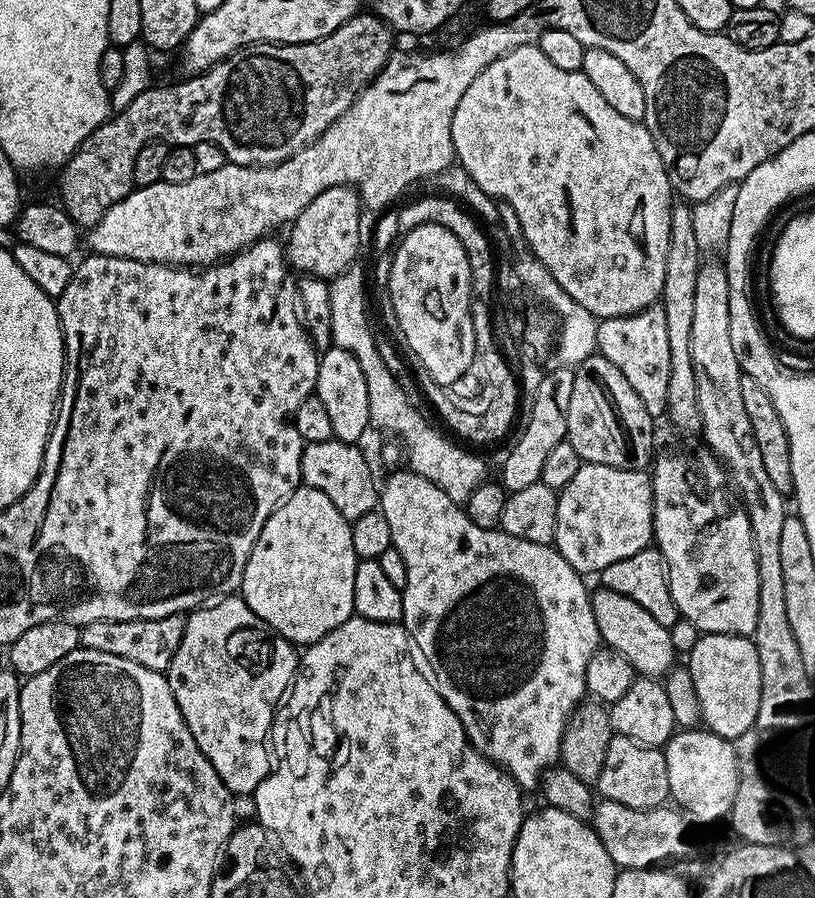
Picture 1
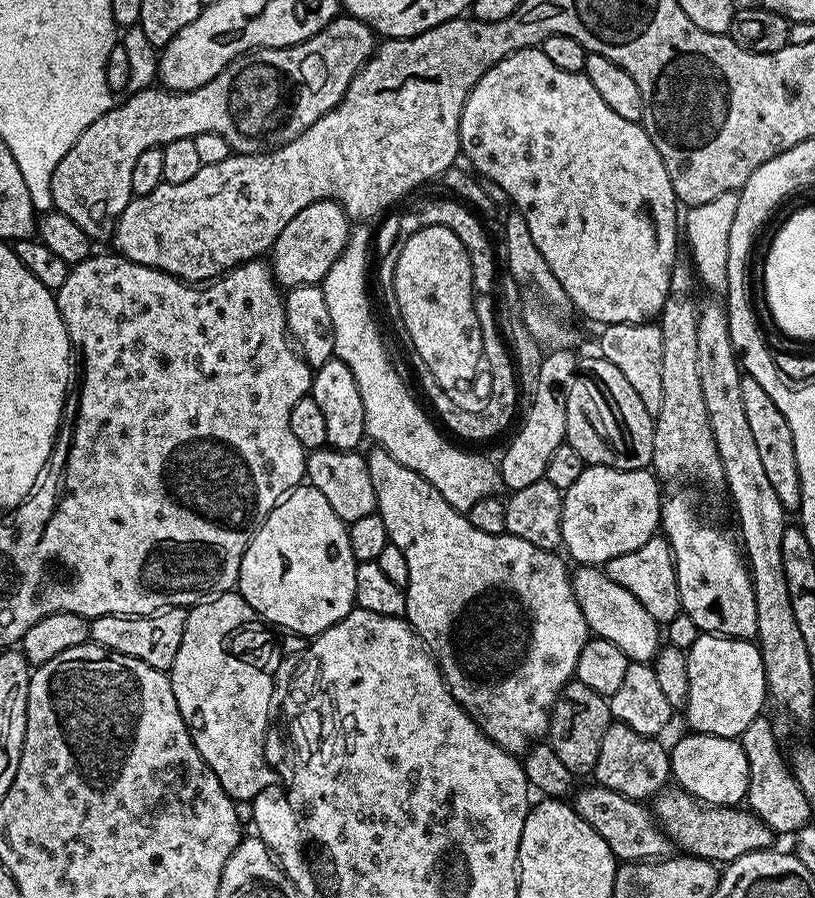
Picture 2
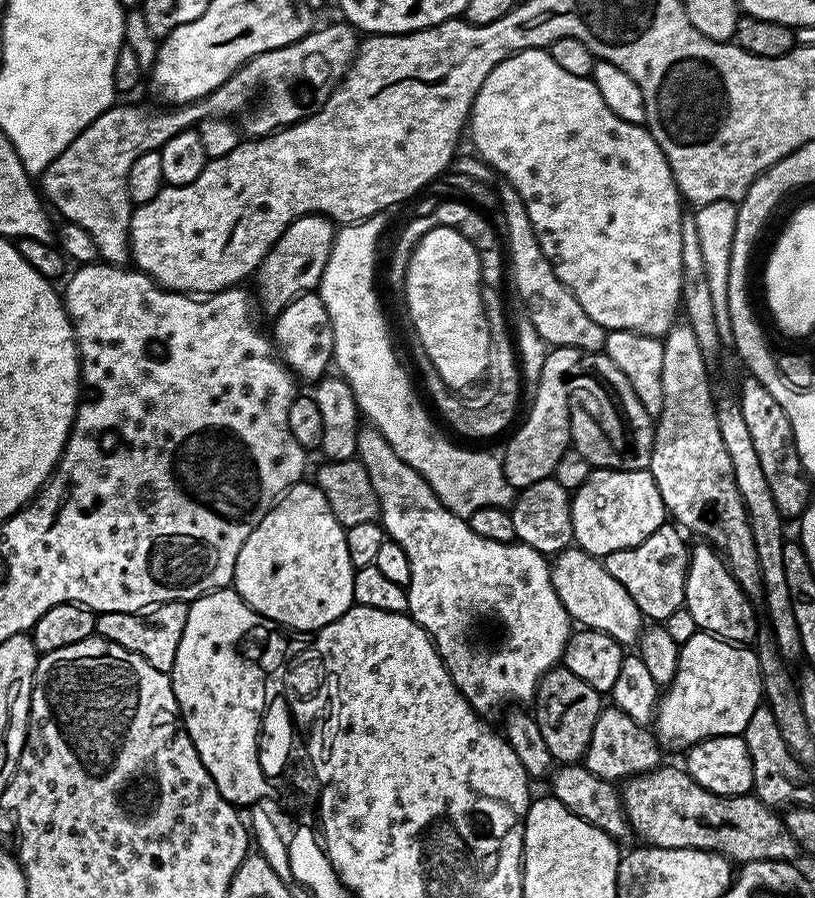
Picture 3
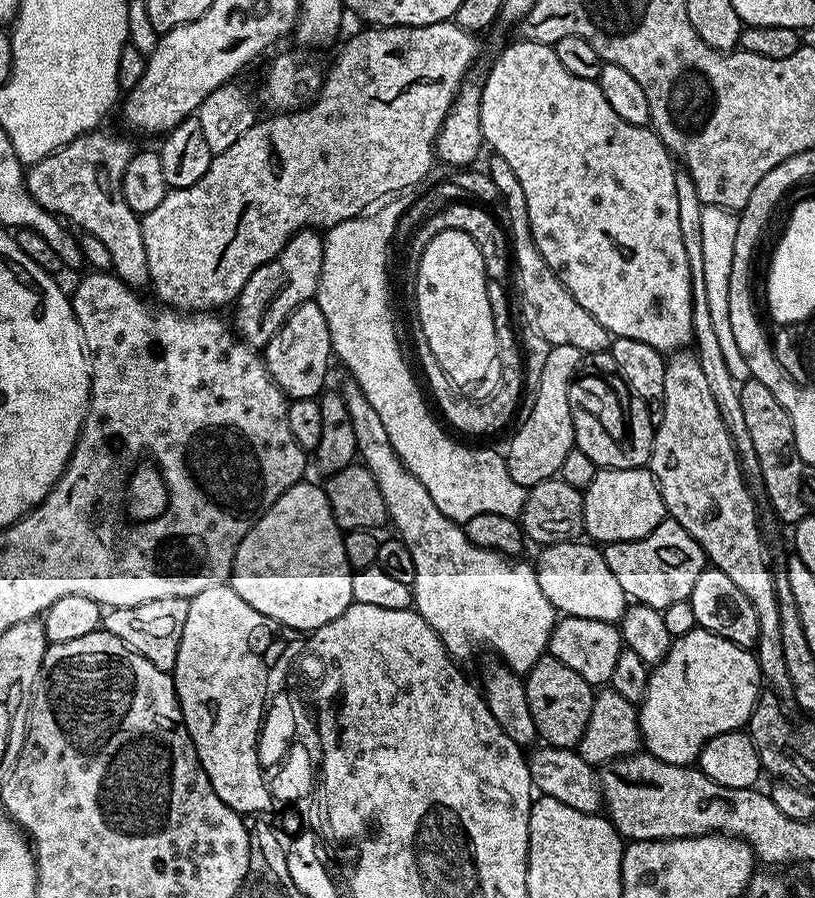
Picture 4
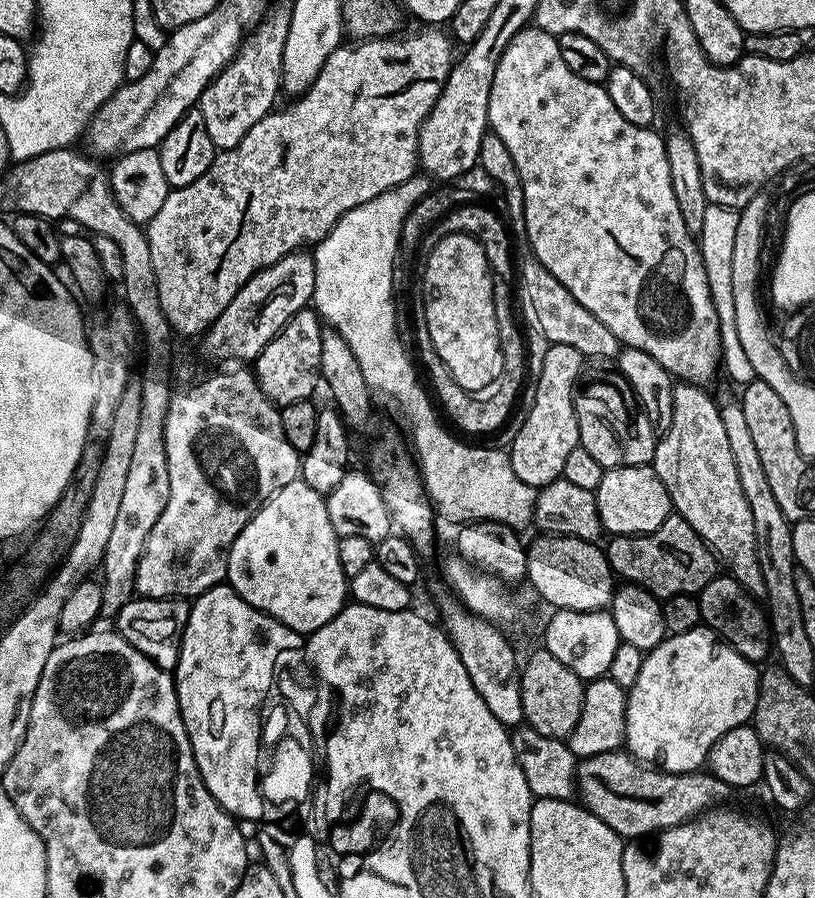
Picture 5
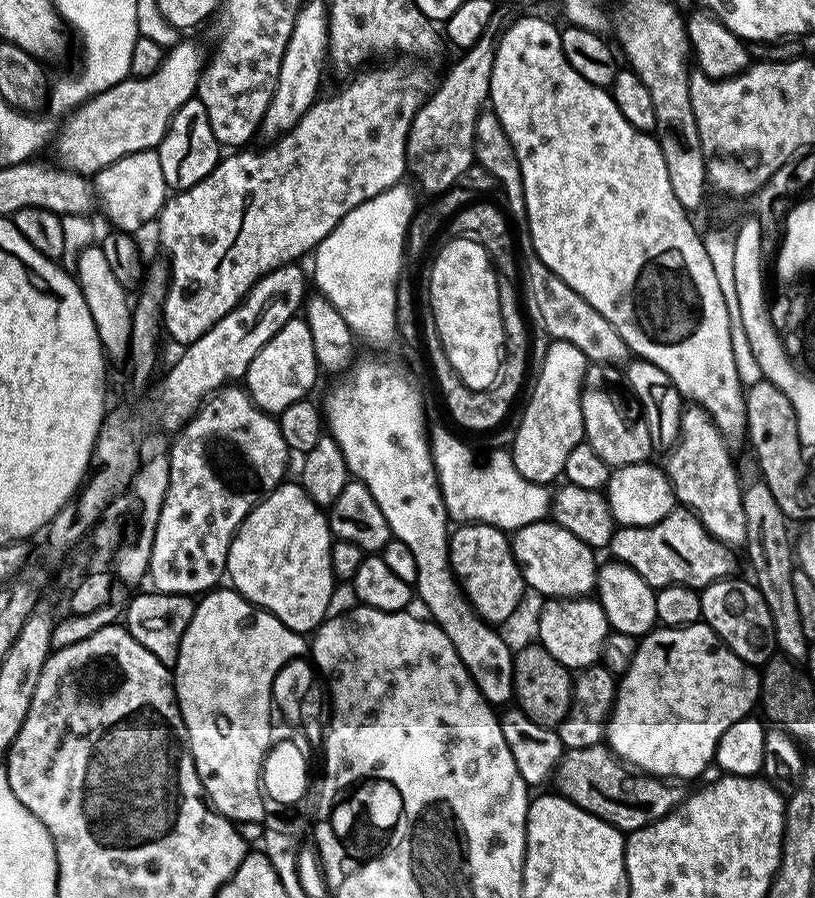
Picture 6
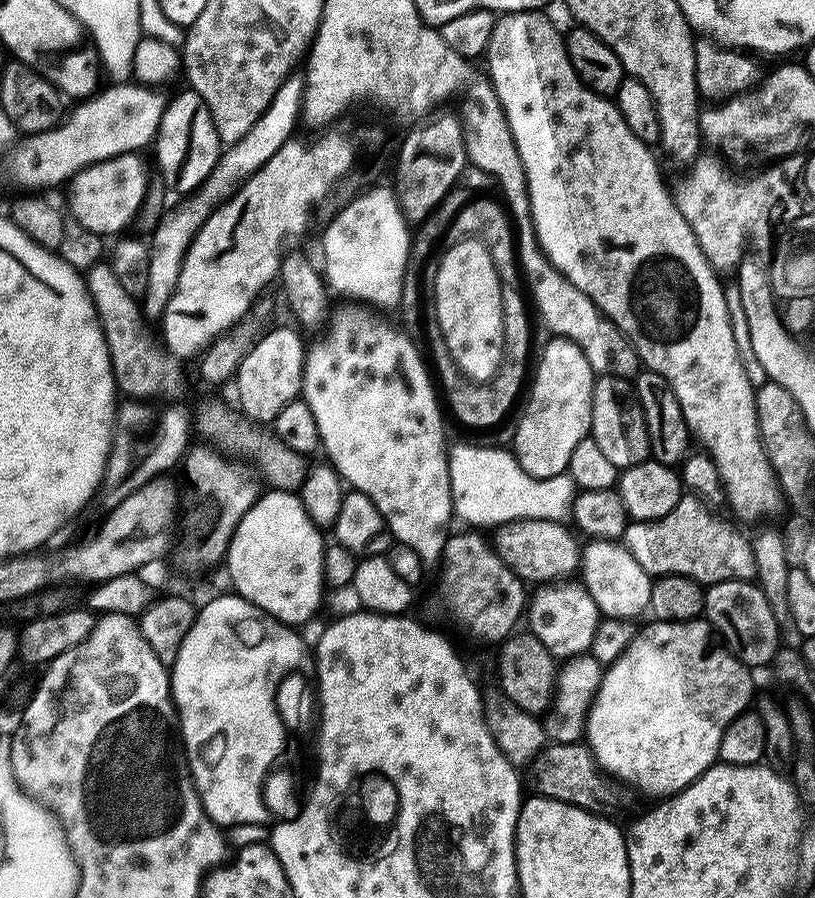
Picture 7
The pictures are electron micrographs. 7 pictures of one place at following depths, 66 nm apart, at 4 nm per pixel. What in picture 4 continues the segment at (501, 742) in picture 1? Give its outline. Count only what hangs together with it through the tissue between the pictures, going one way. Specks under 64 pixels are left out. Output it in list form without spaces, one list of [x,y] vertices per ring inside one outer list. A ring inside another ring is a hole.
[[[348,382],[348,385],[342,388],[342,395],[346,402],[346,410],[350,410],[350,422],[354,425],[354,442],[356,443],[359,459],[364,467],[370,470],[370,474],[374,474],[374,478],[378,482],[378,490],[382,490],[382,498],[386,502],[386,510],[388,511],[391,527],[396,527],[395,535],[404,543],[406,550],[410,550],[410,558],[414,558],[414,582],[410,587],[415,612],[438,634],[438,638],[446,646],[446,650],[452,655],[453,660],[465,662],[464,660],[470,659],[479,648],[489,648],[490,651],[497,652],[500,655],[497,657],[507,664],[513,672],[527,674],[534,666],[534,662],[538,662],[540,657],[548,652],[548,639],[552,637],[552,628],[558,619],[556,609],[548,601],[546,594],[542,594],[542,586],[538,586],[535,567],[531,563],[523,564],[523,559],[509,558],[501,553],[492,551],[491,548],[483,548],[474,542],[470,542],[467,531],[457,524],[455,520],[446,518],[446,514],[442,514],[442,510],[438,510],[438,506],[434,506],[434,498],[430,498],[430,493],[426,491],[426,486],[422,486],[422,482],[418,482],[418,478],[414,478],[414,474],[410,474],[408,467],[398,458],[394,446],[390,446],[390,438],[387,436],[381,420],[378,419],[374,406],[370,406],[370,402],[366,402],[366,394],[362,394],[362,390],[355,382]]]

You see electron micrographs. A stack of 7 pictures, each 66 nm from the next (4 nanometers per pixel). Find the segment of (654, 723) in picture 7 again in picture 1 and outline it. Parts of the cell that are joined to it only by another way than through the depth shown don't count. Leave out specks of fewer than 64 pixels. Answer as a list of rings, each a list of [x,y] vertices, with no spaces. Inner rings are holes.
[[[710,632],[701,635],[694,650],[687,653],[686,667],[694,678],[694,690],[700,703],[700,719],[707,731],[735,742],[742,734],[753,731],[758,714],[758,698],[762,694],[762,666],[758,666],[756,643],[746,636]]]

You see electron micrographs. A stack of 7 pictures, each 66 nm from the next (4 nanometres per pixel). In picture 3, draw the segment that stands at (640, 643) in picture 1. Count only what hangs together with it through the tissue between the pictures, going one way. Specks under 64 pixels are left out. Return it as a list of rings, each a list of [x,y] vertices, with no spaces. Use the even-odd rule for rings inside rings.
[[[569,546],[551,561],[554,590],[566,606],[569,617],[577,625],[593,628],[602,634],[610,634],[622,646],[635,645],[645,627],[645,617],[640,615],[638,606],[626,589],[606,570],[603,559],[584,552],[581,548]]]

